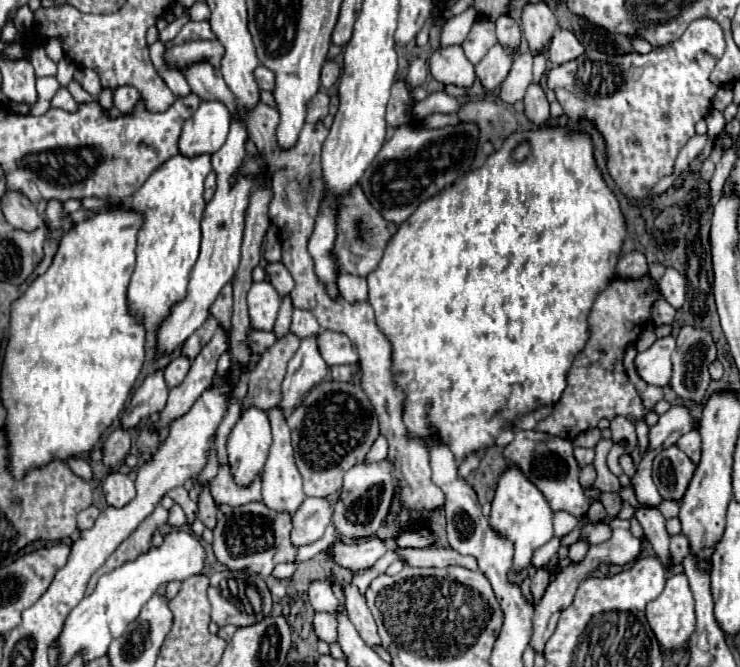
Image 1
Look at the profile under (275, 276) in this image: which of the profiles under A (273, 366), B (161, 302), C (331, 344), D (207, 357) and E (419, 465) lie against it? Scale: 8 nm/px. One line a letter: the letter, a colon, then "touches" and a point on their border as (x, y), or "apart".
A: apart
B: apart
C: apart
D: apart
E: touches (290, 275)

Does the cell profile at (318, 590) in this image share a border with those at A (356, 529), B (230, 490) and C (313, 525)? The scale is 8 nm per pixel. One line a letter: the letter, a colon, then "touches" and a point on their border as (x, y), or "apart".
A: apart
B: apart
C: apart

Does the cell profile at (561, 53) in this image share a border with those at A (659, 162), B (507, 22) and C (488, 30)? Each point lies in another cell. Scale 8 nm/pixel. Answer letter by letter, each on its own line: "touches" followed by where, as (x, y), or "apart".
A: touches (564, 62)
B: apart
C: apart

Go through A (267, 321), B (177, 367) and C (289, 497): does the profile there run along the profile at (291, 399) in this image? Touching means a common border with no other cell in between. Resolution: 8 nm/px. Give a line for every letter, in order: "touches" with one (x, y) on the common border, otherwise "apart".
A: apart
B: apart
C: touches (282, 411)

